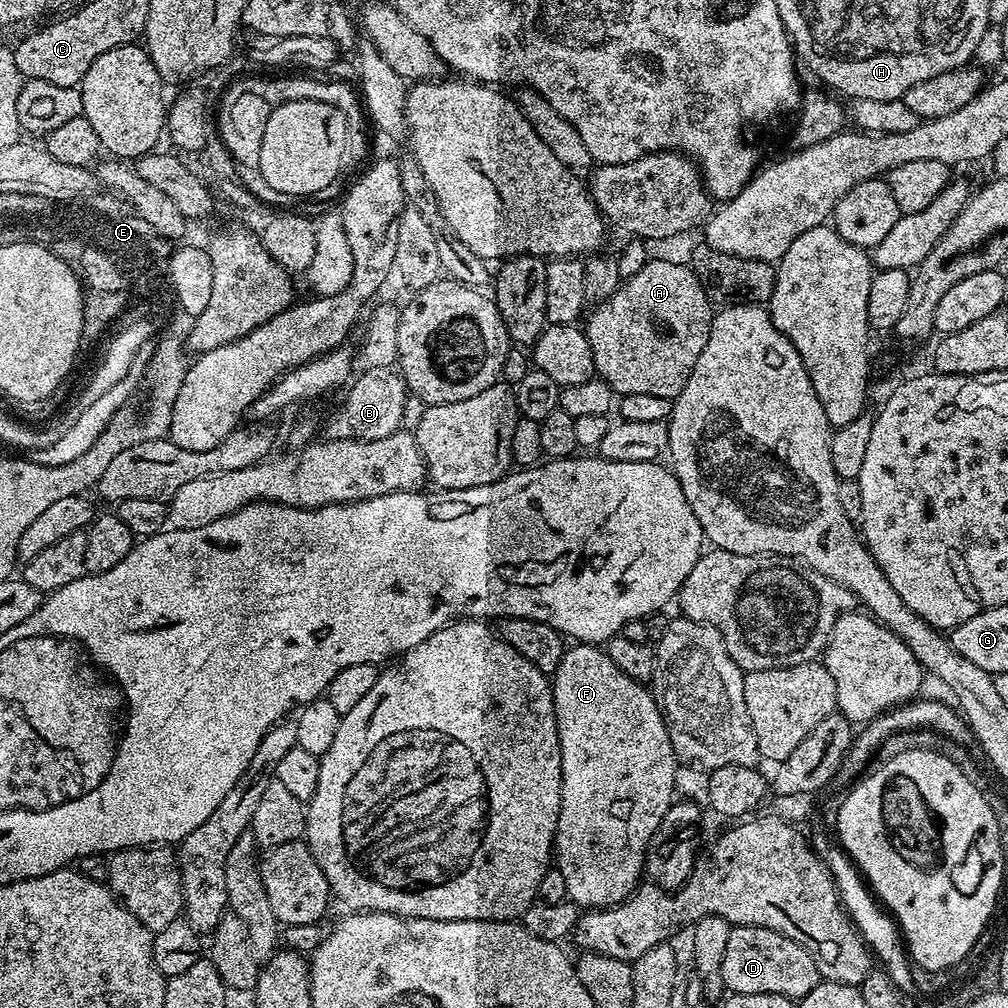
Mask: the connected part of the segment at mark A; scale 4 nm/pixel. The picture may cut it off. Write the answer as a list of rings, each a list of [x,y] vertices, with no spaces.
[[[656,258],[649,259],[638,274],[627,277],[612,296],[592,309],[592,317],[591,312],[587,317],[586,331],[599,379],[605,380],[613,393],[620,396],[658,394],[667,400],[675,398],[682,386],[686,386],[694,370],[694,362],[698,362],[698,354],[702,354],[702,346],[706,346],[708,341],[714,315],[713,301],[687,263],[675,264],[672,260]]]

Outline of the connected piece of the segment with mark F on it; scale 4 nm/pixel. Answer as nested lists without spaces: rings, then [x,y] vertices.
[[[573,643],[565,651],[562,662],[551,677],[550,683],[552,685],[552,697],[554,698],[554,710],[556,711],[560,753],[562,754],[562,802],[560,803],[558,826],[556,827],[554,864],[555,867],[562,870],[562,878],[566,878],[568,899],[573,900],[582,910],[610,908],[614,904],[621,904],[626,897],[635,892],[645,875],[644,855],[648,852],[650,838],[654,834],[654,830],[658,830],[658,822],[662,822],[666,810],[670,810],[670,806],[674,803],[675,770],[678,759],[674,746],[671,745],[667,722],[659,705],[656,704],[653,693],[641,681],[624,674],[610,660],[607,651],[603,647],[594,644]]]

